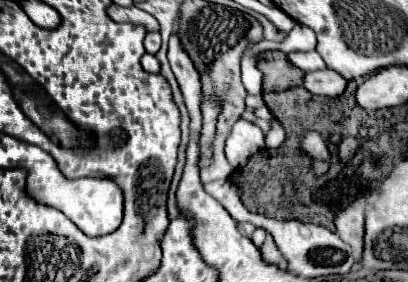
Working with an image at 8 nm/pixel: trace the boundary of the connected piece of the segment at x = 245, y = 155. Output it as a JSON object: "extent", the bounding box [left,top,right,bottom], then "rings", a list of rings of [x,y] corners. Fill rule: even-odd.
{"extent":[226,119,264,167],"rings":[[[238,119],[226,141],[226,157],[232,167],[244,167],[264,147],[264,131],[246,119]]]}

